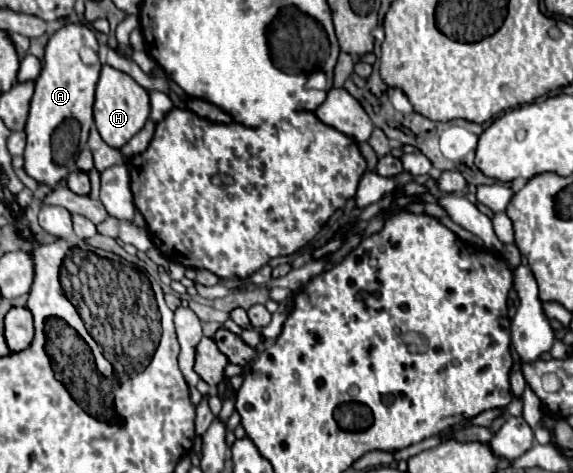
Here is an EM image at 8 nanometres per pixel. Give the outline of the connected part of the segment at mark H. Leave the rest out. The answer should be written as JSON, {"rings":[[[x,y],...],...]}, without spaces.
{"rings":[[[102,66],[100,80],[96,84],[96,102],[93,117],[102,140],[112,148],[122,148],[134,134],[138,134],[150,116],[150,96],[132,76],[112,66]]]}

